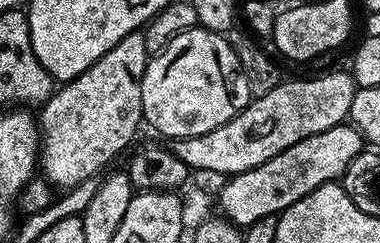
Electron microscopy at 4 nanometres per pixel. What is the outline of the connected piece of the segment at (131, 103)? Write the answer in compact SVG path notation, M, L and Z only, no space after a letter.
M143 30L130 32L80 76L53 90L51 97L39 108L38 126L42 140L39 166L42 168L43 177L53 188L69 189L88 177L101 174L107 163L114 162L131 145L136 130L142 127L142 77L148 68L149 58Z

